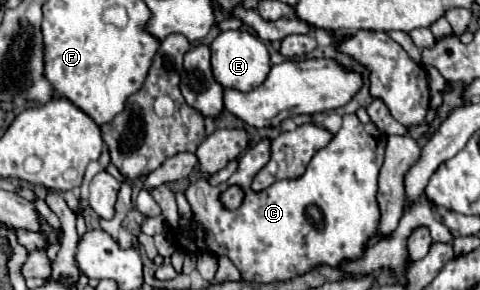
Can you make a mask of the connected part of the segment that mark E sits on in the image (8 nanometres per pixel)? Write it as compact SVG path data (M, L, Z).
M247 29L221 31L217 35L217 39L211 43L211 65L213 65L215 79L225 89L239 89L243 93L259 87L271 69L269 51L267 51L265 43Z

